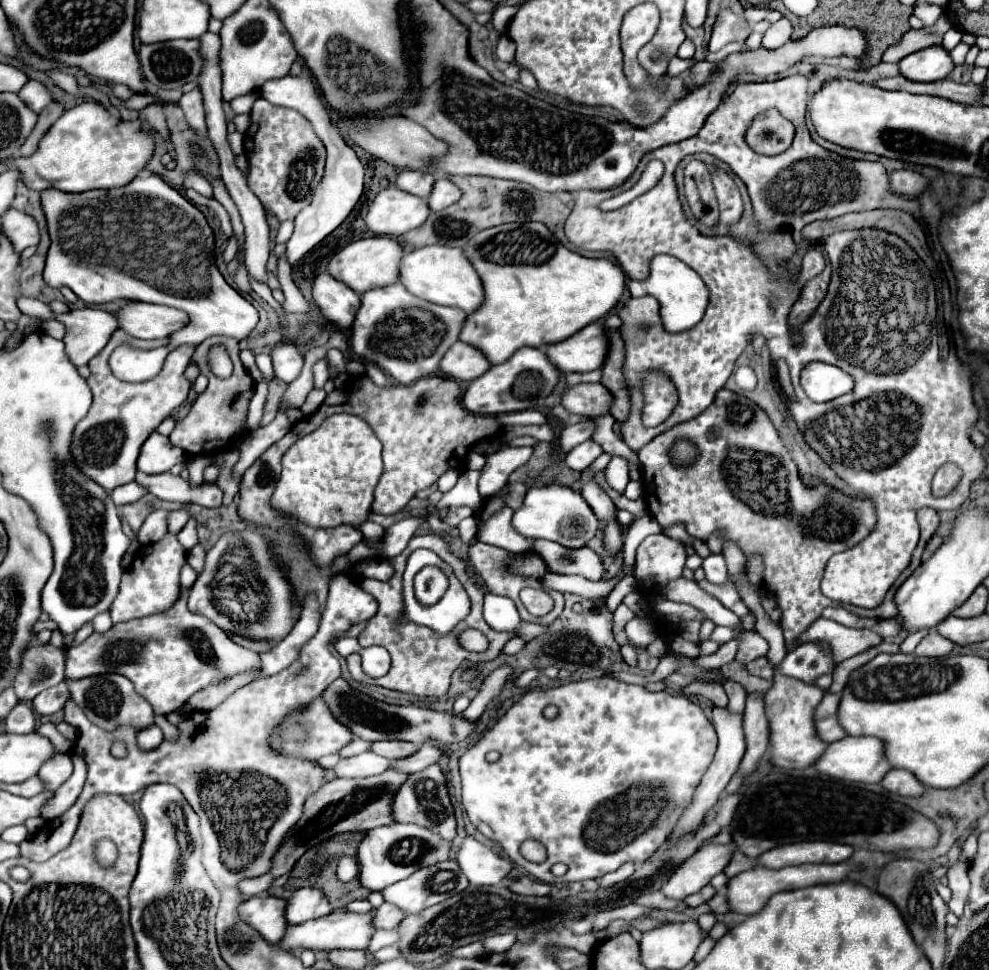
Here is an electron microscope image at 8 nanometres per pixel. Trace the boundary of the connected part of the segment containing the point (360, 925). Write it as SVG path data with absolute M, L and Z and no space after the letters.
M334 911L330 915L324 915L314 921L306 921L302 925L288 927L284 939L278 943L278 947L284 947L286 951L294 951L298 947L302 949L318 949L318 951L332 951L332 949L368 949L368 943L374 933L374 911L368 913L348 913L348 911Z

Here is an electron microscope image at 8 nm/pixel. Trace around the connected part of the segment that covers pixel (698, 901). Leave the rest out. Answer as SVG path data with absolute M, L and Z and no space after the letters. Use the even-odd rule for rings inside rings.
M708 885L708 889L706 891L700 891L700 893L694 893L694 895L690 895L688 899L684 899L684 903L686 905L690 905L690 907L698 907L698 905L702 905L702 903L706 903L712 895L714 895L716 891Z

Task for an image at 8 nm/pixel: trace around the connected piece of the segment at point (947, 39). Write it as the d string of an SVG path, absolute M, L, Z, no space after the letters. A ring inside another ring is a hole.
M951 28L943 37L942 46L951 51L958 43L961 42L963 33L956 29Z

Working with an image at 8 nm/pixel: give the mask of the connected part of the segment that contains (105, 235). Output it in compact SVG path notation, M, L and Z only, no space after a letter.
M138 175L134 181L120 189L100 189L86 193L62 193L54 189L40 191L42 209L50 223L50 249L44 269L44 281L50 287L70 287L84 303L102 305L116 299L144 301L144 303L172 303L174 307L190 315L190 323L172 335L170 345L162 349L134 349L126 343L118 345L110 355L110 369L122 381L148 381L158 375L166 355L178 343L200 345L212 335L226 335L234 339L246 339L259 321L259 313L238 291L234 291L220 275L214 263L214 233L206 217L176 189L172 189L158 175Z

